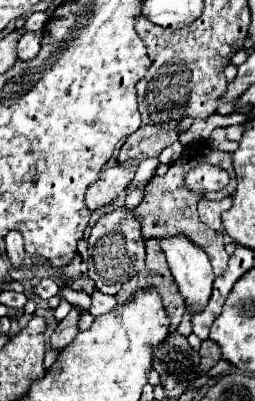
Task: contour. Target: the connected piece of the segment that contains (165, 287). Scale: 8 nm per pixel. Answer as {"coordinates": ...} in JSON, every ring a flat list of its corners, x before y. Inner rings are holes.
{"coordinates":[[149,239,145,241,147,247,147,261,145,261,145,269,133,277,129,283,125,283,121,287,121,291,115,295,117,303,127,303,131,299,131,295,135,293,135,289,139,287,157,287,163,299,163,305,167,309,167,315,171,319,171,331,177,331,185,305,181,301,179,289,173,281,173,275,169,273,169,265,165,261,165,253,161,253,157,239]]}

